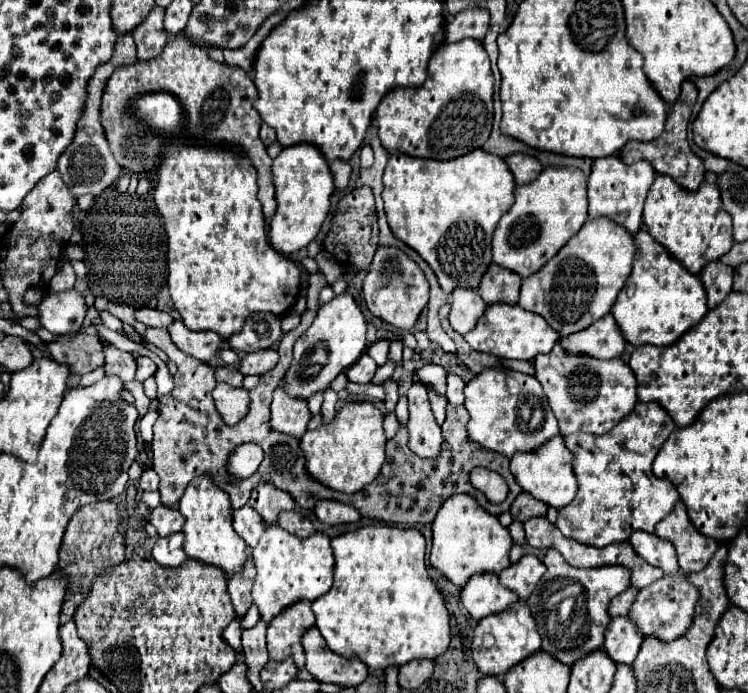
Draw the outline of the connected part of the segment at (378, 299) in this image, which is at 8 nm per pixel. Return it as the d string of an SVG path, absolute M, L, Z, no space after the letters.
M378 246L376 256L364 278L364 300L374 316L394 324L396 328L408 330L414 326L418 314L428 304L428 292L430 292L430 284L424 272L418 268L414 260L406 256L406 252L402 252L402 248Z

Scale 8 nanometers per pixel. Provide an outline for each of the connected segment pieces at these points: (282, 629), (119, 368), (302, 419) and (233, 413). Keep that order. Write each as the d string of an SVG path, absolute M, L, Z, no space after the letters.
M298 600L290 608L284 608L268 624L268 652L272 660L294 658L298 668L304 666L304 650L300 636L306 628L314 626L314 612L310 600Z
M104 344L104 356L106 356L106 374L118 374L124 382L134 380L136 376L136 360L130 352L118 350L114 344Z
M286 378L280 380L278 388L274 390L272 400L272 428L278 428L278 432L288 432L292 436L302 438L302 434L308 430L308 422L312 418L312 412L308 408L308 400L290 396L286 390Z
M218 384L212 392L216 400L216 408L222 414L222 420L232 426L240 422L250 410L250 396L244 388L234 388L230 384Z

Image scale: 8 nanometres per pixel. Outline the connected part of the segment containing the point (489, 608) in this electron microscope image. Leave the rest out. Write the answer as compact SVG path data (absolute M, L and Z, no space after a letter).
M474 574L460 590L460 600L474 620L502 612L518 600L514 592L498 582L498 574Z

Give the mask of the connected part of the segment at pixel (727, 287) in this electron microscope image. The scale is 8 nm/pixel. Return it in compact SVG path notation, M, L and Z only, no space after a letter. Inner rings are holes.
M710 262L702 268L700 278L708 294L708 308L714 308L732 290L732 268L722 262Z

